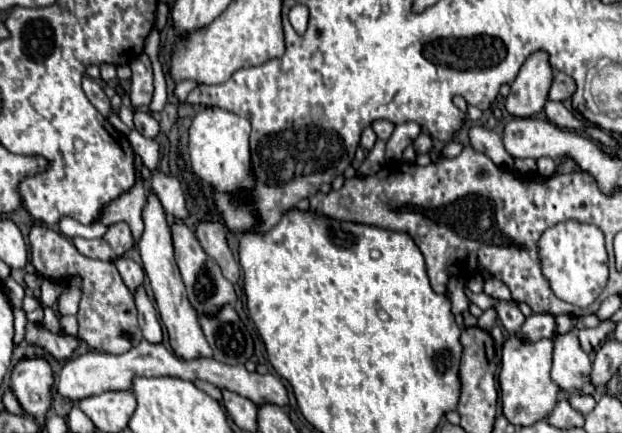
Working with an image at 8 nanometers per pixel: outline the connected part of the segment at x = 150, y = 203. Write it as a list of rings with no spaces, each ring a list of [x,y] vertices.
[[[149,192],[149,196],[147,196],[147,204],[143,208],[143,222],[145,222],[145,230],[139,238],[137,248],[139,248],[141,260],[143,260],[143,268],[151,280],[151,288],[153,288],[153,294],[157,300],[157,310],[161,314],[165,328],[167,328],[169,342],[171,342],[175,354],[185,358],[185,360],[195,360],[199,356],[211,356],[211,348],[209,348],[209,344],[201,332],[201,326],[197,322],[197,314],[187,300],[185,286],[183,286],[183,280],[179,276],[179,268],[177,268],[175,258],[173,258],[171,228],[167,224],[165,210],[163,210],[155,192]]]

